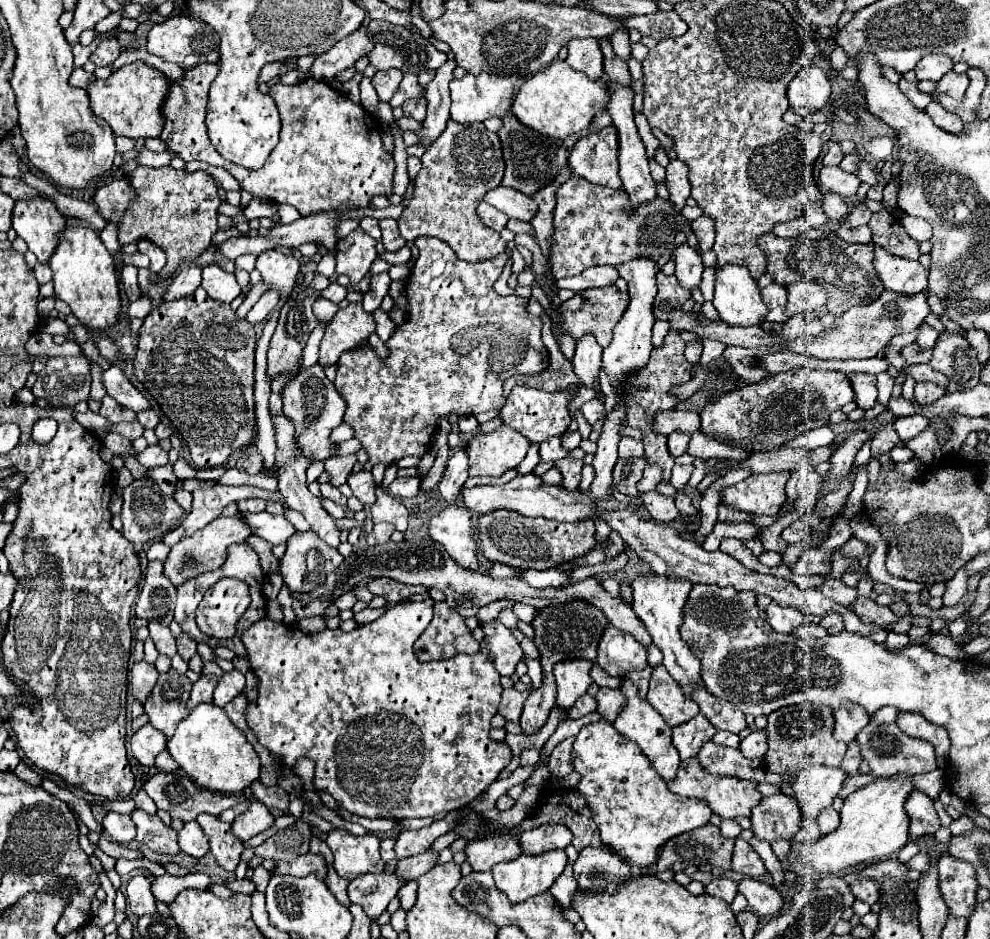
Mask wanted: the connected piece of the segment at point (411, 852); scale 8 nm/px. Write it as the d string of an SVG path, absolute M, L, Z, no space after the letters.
M435 820L431 826L427 828L421 828L421 830L407 830L407 832L401 832L397 836L397 842L395 842L395 854L397 858L409 858L409 856L417 856L421 852L425 852L431 842L435 838L439 838L441 834L449 832L451 830L451 824L445 822L445 820Z

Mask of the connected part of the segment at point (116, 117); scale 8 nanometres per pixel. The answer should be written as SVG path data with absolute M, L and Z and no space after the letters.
M133 62L117 72L113 72L105 80L97 80L89 84L87 94L91 100L91 110L95 116L103 118L113 134L129 136L129 138L155 138L161 134L165 116L161 116L161 104L165 102L165 92L169 92L169 78L145 64L145 62Z

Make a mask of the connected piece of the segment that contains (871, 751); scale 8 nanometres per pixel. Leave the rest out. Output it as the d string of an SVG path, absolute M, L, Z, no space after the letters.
M867 724L859 736L857 742L861 746L861 754L863 758L869 762L871 772L875 776L893 776L893 774L907 774L907 776L915 776L915 774L925 774L925 772L933 772L937 768L935 764L935 750L931 744L927 744L925 740L917 740L911 736L905 736L897 724L885 724L885 726L877 726L877 724Z

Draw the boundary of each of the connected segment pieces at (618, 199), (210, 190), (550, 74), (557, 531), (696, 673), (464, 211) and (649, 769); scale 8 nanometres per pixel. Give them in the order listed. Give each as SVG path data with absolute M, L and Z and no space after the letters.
M571 176L559 190L557 190L557 206L553 212L553 236L551 236L551 274L555 280L565 276L577 276L583 270L599 264L623 264L625 260L635 260L637 256L649 256L649 260L659 260L661 256L671 256L673 248L681 244L681 240L687 240L687 234L691 234L691 222L685 220L681 210L675 208L671 200L663 200L657 196L653 204L641 204L633 216L629 216L629 194L619 188L607 188L607 186L595 186L587 180L581 180L579 176Z
M139 166L129 174L129 182L137 188L137 200L127 208L121 220L119 240L129 244L133 240L147 238L161 246L167 254L167 264L159 274L171 276L181 260L201 254L217 232L219 194L215 182L207 172L185 172L171 166Z
M565 60L551 62L545 70L537 72L533 78L521 84L519 92L513 98L513 116L527 128L541 132L553 140L565 140L571 134L577 134L589 128L593 116L605 108L609 92L605 88L607 76L593 82L583 72L573 72Z
M497 510L475 518L477 540L481 554L491 562L501 562L515 568L535 568L547 570L561 562L569 562L577 556L585 556L595 544L595 524L593 520L579 520L577 524L561 524L559 520L527 518L519 512Z
M651 576L651 578L635 578L631 582L633 588L633 610L641 618L645 628L649 630L653 644L663 652L663 666L671 674L671 678L681 686L683 696L691 700L691 694L699 688L701 684L701 662L693 652L689 652L689 646L685 640L681 640L679 628L683 620L683 608L689 600L689 592L693 584L687 580L671 580L671 578L661 578L661 576Z
M447 122L441 136L421 156L423 168L415 180L415 192L409 206L399 218L399 232L409 242L419 236L435 236L445 240L461 260L485 262L505 252L507 244L501 236L487 228L475 212L477 202L489 188L501 184L503 178L503 148L495 132L489 132L483 122L457 124Z
M607 720L581 728L573 742L573 764L581 774L577 790L593 810L603 844L617 848L633 868L653 864L665 840L705 826L713 814L703 800L673 794L639 746L617 734Z

